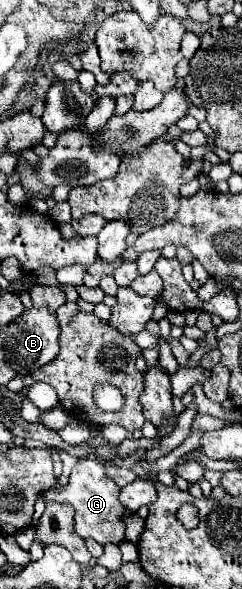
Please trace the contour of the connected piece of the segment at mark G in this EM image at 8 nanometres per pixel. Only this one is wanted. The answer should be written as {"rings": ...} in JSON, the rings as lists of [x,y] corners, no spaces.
{"rings":[[[86,458],[76,464],[66,486],[62,486],[60,490],[46,490],[42,494],[48,498],[48,502],[68,502],[76,508],[74,528],[82,538],[94,538],[98,544],[120,544],[124,540],[124,524],[120,522],[124,506],[118,500],[118,492],[120,486],[106,476],[104,466],[98,460]]]}

